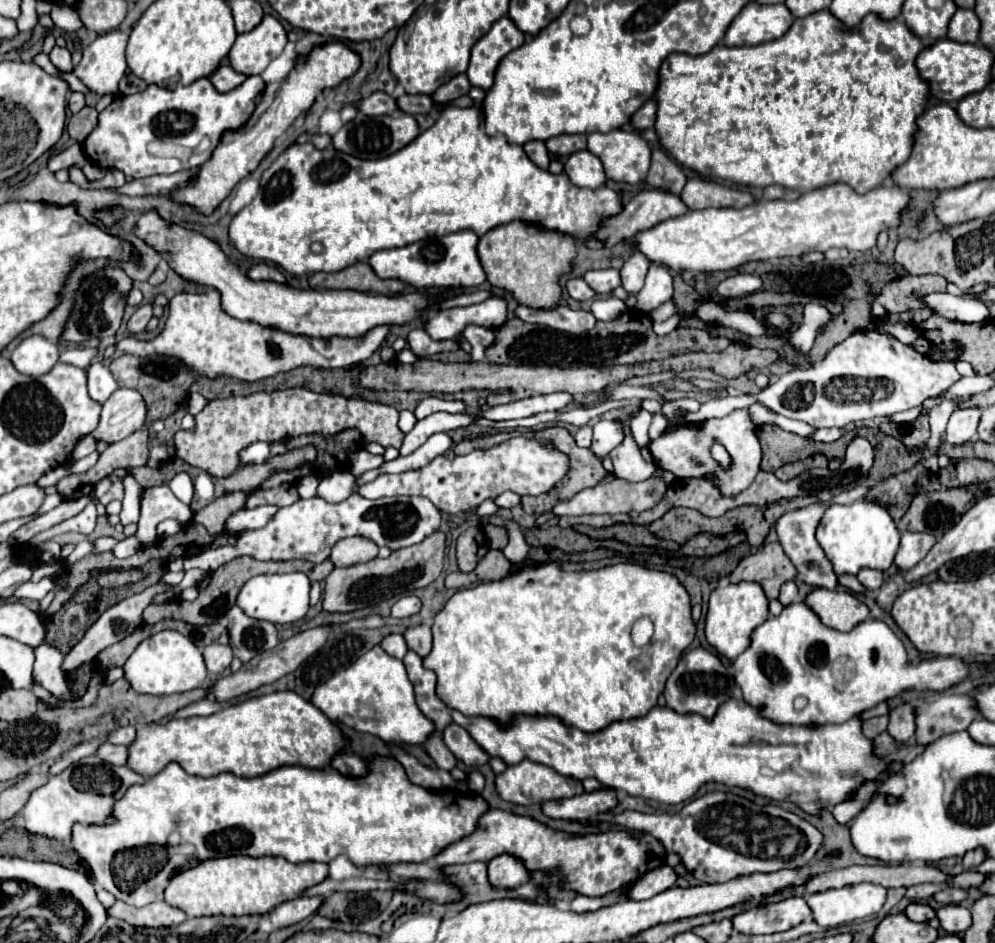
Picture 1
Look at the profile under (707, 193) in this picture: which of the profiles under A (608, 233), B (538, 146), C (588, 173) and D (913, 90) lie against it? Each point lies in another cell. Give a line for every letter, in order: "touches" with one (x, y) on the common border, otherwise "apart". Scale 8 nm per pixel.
A: touches (684, 201)
B: apart
C: apart
D: touches (713, 179)

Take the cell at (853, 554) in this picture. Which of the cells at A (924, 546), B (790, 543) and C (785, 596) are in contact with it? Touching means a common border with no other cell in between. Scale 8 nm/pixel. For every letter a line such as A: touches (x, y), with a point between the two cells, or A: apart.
A: touches (898, 547)
B: touches (821, 546)
C: apart

